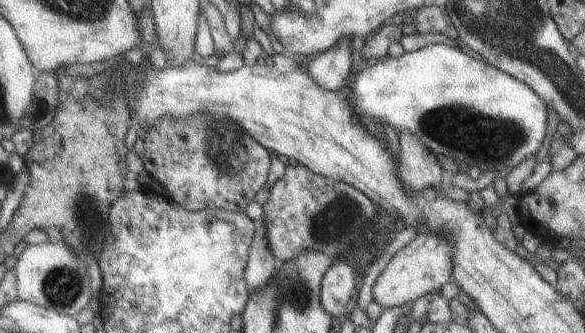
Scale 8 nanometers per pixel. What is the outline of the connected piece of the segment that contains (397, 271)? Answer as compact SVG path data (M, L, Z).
M419 232L409 244L405 244L391 257L385 269L377 277L372 287L373 301L383 310L401 308L405 304L413 305L421 296L441 289L441 286L449 282L453 272L451 250L453 244L449 244L449 238L437 232Z

